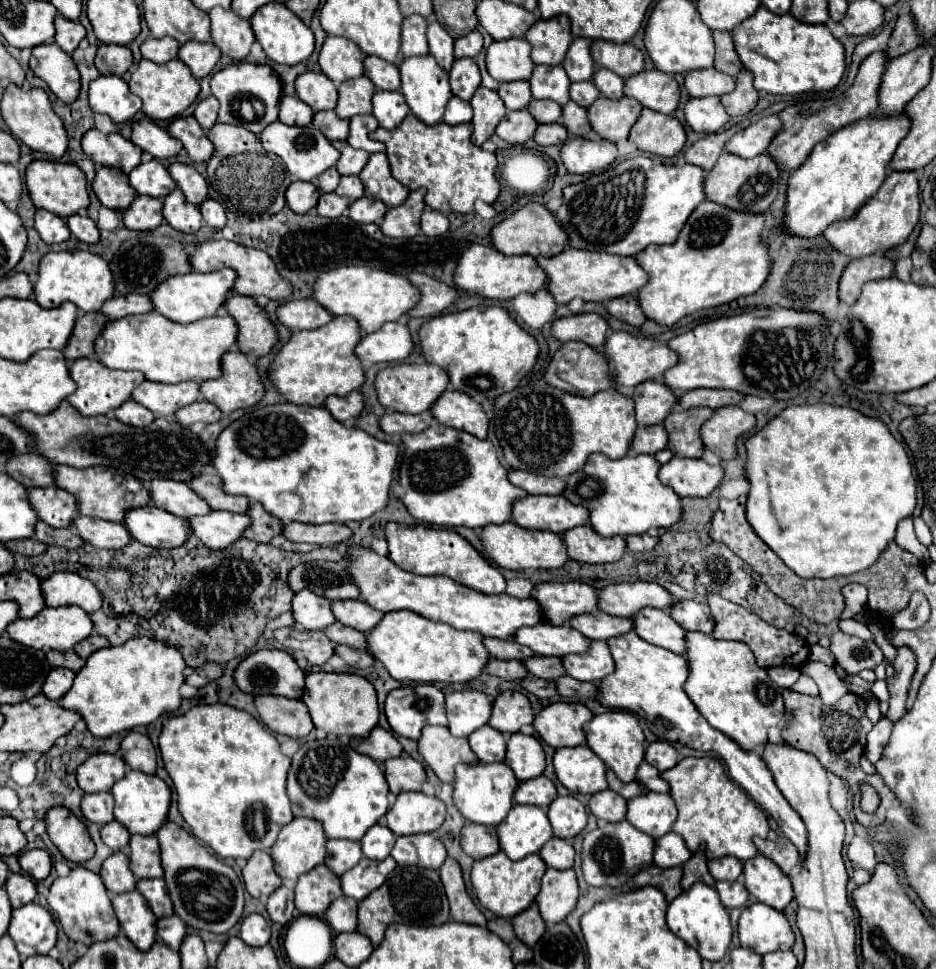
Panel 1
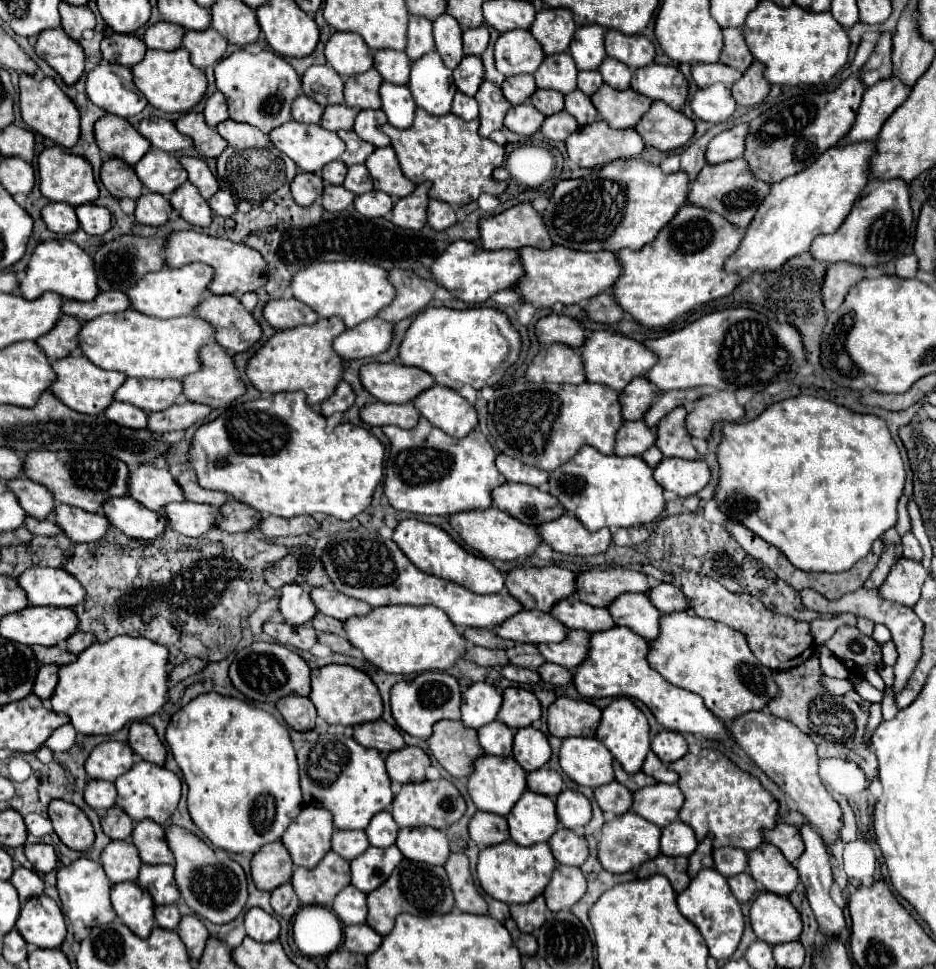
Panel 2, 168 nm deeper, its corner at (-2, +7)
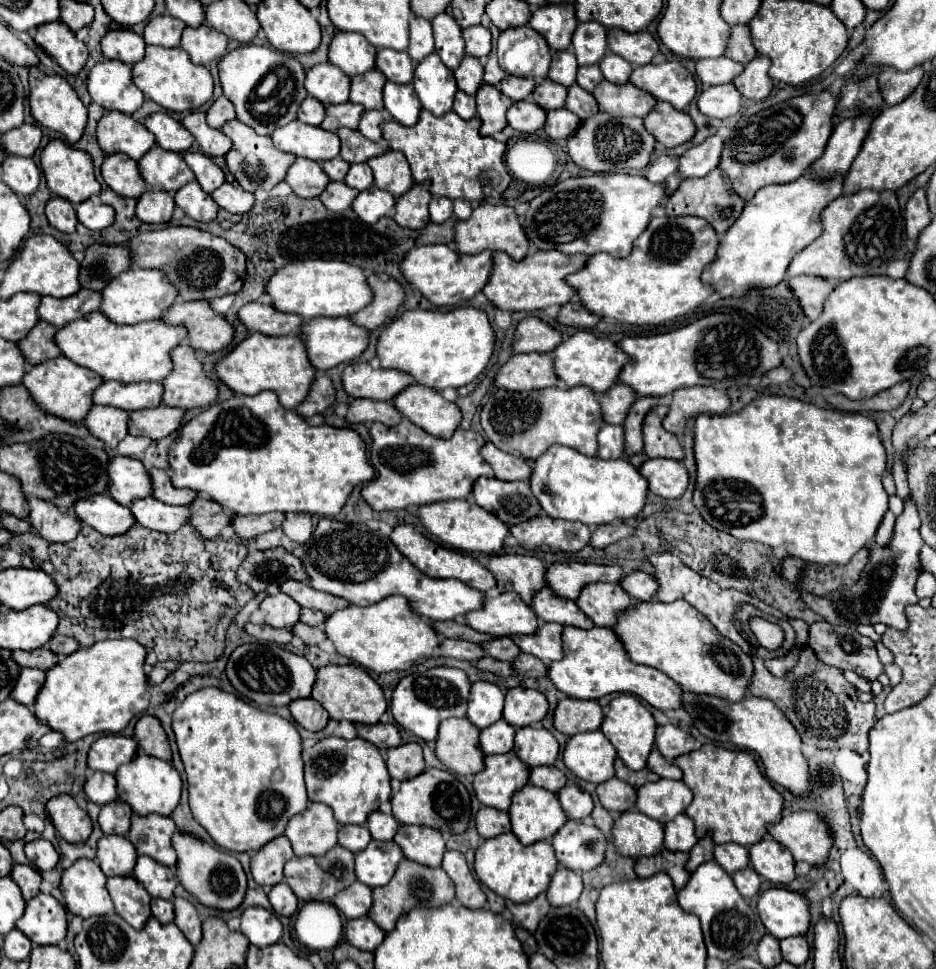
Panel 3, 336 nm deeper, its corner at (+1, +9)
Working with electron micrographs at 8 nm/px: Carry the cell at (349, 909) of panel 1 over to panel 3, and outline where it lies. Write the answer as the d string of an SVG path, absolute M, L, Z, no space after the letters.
M356 882L356 884L352 884L352 888L338 892L332 902L348 920L366 916L372 906L372 888Z

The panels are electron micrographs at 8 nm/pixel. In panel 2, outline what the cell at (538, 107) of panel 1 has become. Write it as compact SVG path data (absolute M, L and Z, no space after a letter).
M537 90L531 96L531 104L545 116L551 116L555 112L563 110L563 94L555 90Z

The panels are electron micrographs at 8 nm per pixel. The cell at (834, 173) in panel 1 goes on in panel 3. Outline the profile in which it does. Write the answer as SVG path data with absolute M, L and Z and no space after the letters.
M804 172L804 176L792 184L760 188L744 206L736 224L722 236L714 262L702 272L702 282L712 286L722 298L740 298L754 288L772 288L780 284L792 258L820 236L820 212L832 198L842 194L842 178L844 176L816 180L810 172Z

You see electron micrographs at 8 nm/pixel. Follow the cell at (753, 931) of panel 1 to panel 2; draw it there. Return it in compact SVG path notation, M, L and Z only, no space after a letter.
M761 892L751 904L751 928L759 940L775 946L793 942L801 934L801 918L785 896Z

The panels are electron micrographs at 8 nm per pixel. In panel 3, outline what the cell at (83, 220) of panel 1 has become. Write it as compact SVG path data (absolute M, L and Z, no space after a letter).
M84 200L76 208L78 220L90 230L104 230L114 222L114 208L96 200Z

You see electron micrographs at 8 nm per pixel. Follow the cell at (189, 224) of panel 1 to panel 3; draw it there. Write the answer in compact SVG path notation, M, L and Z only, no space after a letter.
M188 182L184 188L180 188L174 194L174 200L178 208L182 208L188 216L200 222L212 222L220 210L214 198L210 194L204 194L200 184L196 182Z

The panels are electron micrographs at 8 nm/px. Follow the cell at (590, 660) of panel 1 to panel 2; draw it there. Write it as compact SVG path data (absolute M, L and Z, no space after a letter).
M569 630L567 638L559 644L539 644L541 654L547 662L575 670L587 656L591 648L591 634L585 630Z

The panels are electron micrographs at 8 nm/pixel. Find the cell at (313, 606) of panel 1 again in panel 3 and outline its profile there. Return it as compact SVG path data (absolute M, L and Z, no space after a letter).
M282 592L266 596L260 602L260 610L264 612L264 622L272 628L290 628L292 624L298 622L300 616L300 606Z

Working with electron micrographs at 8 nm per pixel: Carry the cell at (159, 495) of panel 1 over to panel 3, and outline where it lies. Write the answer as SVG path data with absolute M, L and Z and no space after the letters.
M114 456L108 464L108 496L128 506L136 498L148 498L152 490L150 476L140 460Z

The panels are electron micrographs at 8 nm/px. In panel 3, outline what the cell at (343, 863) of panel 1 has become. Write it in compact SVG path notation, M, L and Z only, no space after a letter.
M348 824L342 826L338 832L338 842L340 846L352 850L352 852L360 852L366 848L366 844L370 842L370 832L366 826L356 826L356 824Z

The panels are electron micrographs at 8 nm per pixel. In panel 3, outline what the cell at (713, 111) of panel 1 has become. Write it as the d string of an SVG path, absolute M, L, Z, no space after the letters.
M732 82L720 86L708 86L698 98L700 112L710 118L730 118L740 110L740 104L742 96Z

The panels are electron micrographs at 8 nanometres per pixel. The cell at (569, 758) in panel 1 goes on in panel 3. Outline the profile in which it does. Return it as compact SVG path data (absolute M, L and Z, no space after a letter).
M596 730L596 732L586 732L586 734L576 734L568 740L564 748L564 764L582 780L602 784L614 776L614 758L616 758L616 748L606 740L606 736Z

